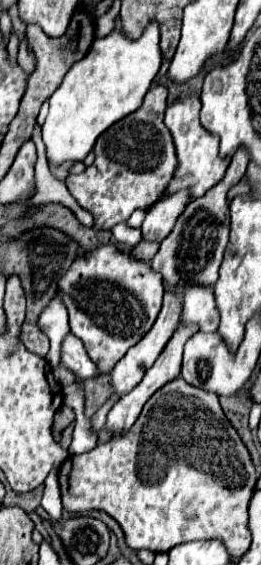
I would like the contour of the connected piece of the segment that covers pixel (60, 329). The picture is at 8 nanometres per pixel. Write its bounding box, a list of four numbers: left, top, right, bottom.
[38,298,70,366]

